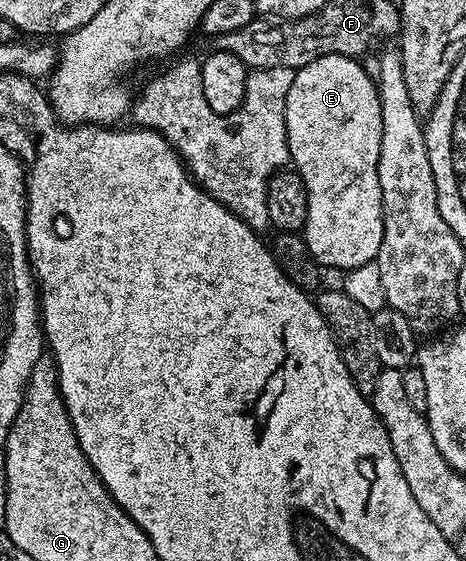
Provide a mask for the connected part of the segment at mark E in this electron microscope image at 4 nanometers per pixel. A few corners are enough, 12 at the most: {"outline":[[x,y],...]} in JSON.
{"outline":[[357,58],[311,60],[285,101],[309,250],[339,272],[384,234],[383,120]]}

